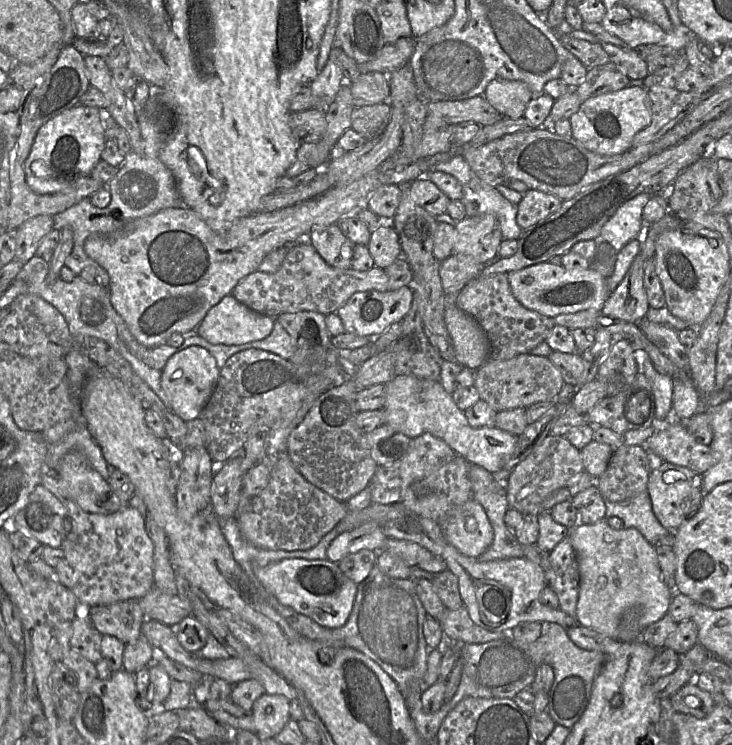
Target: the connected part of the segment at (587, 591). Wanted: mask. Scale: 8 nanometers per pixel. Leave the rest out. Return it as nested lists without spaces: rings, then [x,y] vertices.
[[[605,518],[595,524],[569,528],[569,538],[580,572],[576,619],[602,635],[617,639],[623,613],[632,607],[640,610],[643,630],[668,613],[673,593],[663,580],[655,547],[636,528],[613,529]]]

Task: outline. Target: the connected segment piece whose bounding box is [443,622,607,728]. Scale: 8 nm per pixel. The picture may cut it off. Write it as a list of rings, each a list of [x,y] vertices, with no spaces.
[[[543,622],[540,637],[531,643],[525,643],[516,640],[512,636],[512,631],[506,633],[504,637],[485,643],[463,644],[461,649],[461,659],[463,662],[463,670],[461,678],[449,702],[449,709],[443,716],[443,720],[447,714],[464,698],[509,698],[513,699],[518,692],[530,687],[535,679],[537,668],[543,664],[549,664],[553,668],[554,680],[549,692],[549,703],[547,711],[553,720],[560,725],[572,728],[580,719],[585,711],[592,691],[594,680],[600,672],[607,654],[596,651],[586,650],[577,646],[568,636],[566,629],[554,622]]]

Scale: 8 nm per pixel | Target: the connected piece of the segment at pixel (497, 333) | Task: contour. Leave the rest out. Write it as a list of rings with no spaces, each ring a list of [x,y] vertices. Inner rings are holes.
[[[508,273],[478,276],[458,294],[457,307],[471,316],[487,334],[491,350],[489,360],[508,360],[519,354],[528,354],[546,340],[555,326],[554,319],[529,310],[513,296]]]

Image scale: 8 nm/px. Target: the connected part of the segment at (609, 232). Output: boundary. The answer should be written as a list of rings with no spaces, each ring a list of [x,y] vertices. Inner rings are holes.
[[[641,193],[622,204],[604,224],[598,241],[605,241],[619,253],[631,240],[637,239],[643,228],[643,209],[651,195]]]

